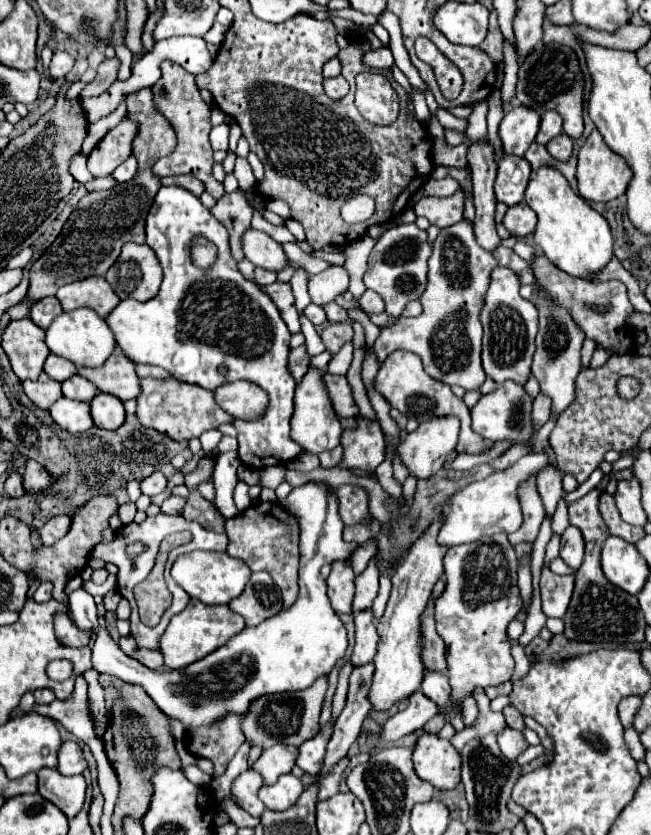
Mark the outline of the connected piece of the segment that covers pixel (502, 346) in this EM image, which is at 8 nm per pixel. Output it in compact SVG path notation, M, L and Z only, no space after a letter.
M495 267L491 273L491 285L485 295L485 307L481 311L483 323L483 369L495 383L515 381L525 385L531 375L531 361L535 353L535 335L539 331L537 307L519 295L519 279L507 267Z

